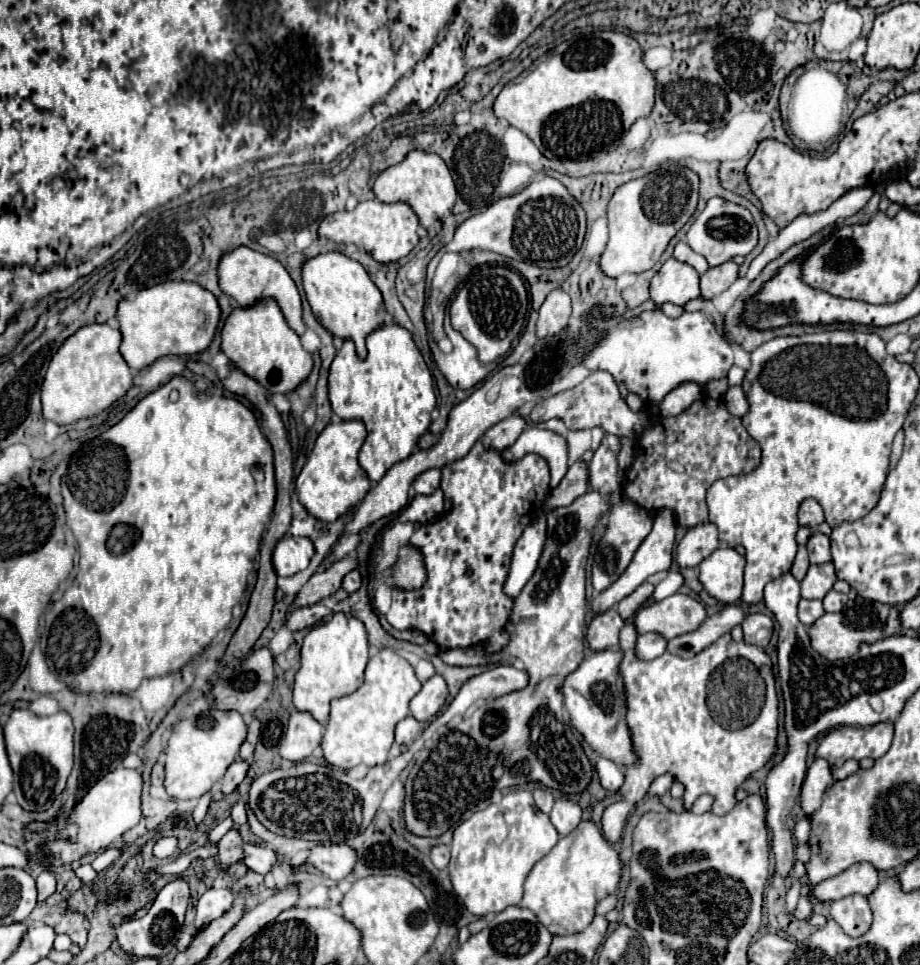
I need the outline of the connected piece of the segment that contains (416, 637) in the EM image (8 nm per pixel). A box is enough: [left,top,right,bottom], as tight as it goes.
[379,614,427,644]

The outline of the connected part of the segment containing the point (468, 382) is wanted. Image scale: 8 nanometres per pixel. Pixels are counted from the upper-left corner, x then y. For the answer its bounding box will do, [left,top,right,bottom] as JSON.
[435,306,497,388]

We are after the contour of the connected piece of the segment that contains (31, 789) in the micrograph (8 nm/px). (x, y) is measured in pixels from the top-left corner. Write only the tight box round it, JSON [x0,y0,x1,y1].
[5,708,73,812]

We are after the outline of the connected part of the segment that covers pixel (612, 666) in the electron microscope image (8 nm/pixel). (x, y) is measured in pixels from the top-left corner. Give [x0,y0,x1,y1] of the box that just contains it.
[563,650,637,766]

